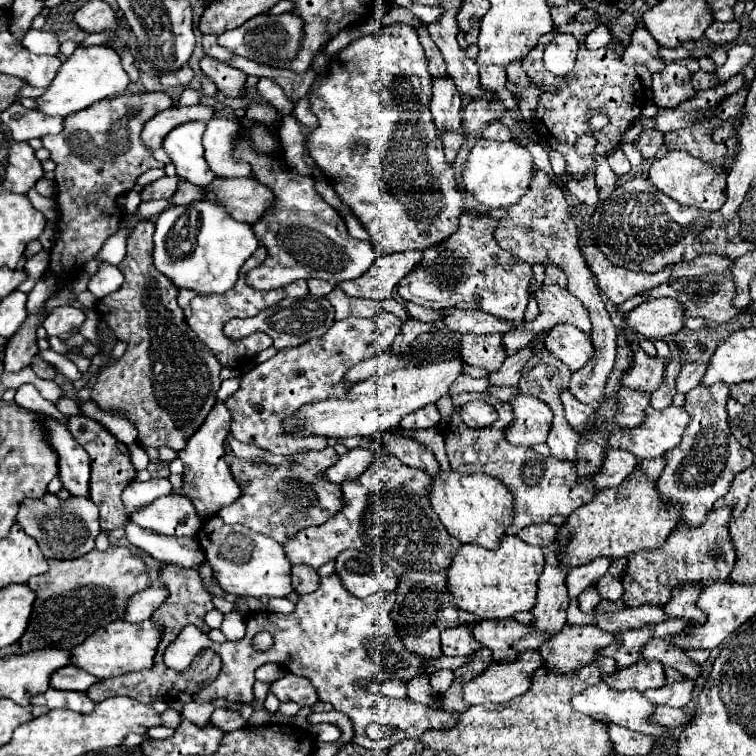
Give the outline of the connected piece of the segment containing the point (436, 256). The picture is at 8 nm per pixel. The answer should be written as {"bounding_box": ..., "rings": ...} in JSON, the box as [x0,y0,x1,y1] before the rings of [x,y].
{"bounding_box":[396,212,534,326],"rings":[[[464,212],[460,218],[460,228],[440,246],[424,250],[422,262],[400,282],[396,292],[404,300],[432,310],[456,308],[456,304],[462,302],[470,306],[480,304],[480,310],[512,320],[514,326],[522,326],[534,272],[532,266],[520,262],[520,258],[512,258],[512,254],[498,246],[494,240],[494,228],[496,220],[476,218],[472,212]]]}

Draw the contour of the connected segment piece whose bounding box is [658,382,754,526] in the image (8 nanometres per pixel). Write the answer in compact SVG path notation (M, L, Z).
M718 382L716 386L696 386L690 390L686 394L684 408L692 416L692 422L684 430L682 442L664 454L668 462L658 478L658 490L682 504L682 520L686 520L690 526L700 526L714 502L728 492L736 472L752 466L754 454L732 438L726 412L728 398L730 386L724 386L724 382Z

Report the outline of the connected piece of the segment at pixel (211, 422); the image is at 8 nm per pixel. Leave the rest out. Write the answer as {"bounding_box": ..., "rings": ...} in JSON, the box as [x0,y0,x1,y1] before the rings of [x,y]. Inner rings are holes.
{"bounding_box":[178,404,242,520],"rings":[[[216,404],[214,410],[204,420],[204,424],[188,440],[188,446],[182,452],[178,452],[180,460],[184,462],[182,488],[178,494],[188,496],[192,500],[192,504],[202,520],[218,514],[220,508],[236,502],[236,498],[240,498],[240,494],[242,494],[238,482],[232,478],[230,466],[224,460],[224,440],[226,440],[228,432],[230,432],[228,408],[224,404]]]}

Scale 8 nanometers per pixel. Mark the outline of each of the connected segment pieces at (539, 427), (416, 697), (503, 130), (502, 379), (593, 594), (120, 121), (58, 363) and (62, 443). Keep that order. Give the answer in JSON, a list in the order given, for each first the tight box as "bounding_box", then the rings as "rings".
[{"bounding_box":[506,394,552,446],"rings":[[[518,394],[512,400],[516,422],[506,430],[506,438],[518,446],[534,446],[546,442],[546,436],[552,428],[552,410],[546,402],[532,396]]]},{"bounding_box":[408,676,436,706],"rings":[[[426,676],[414,678],[412,682],[408,682],[408,698],[426,706],[432,706],[436,702],[436,692],[430,686],[430,680]]]},{"bounding_box":[482,122,510,142],"rings":[[[492,122],[488,124],[484,130],[482,130],[482,138],[488,138],[488,140],[496,140],[496,142],[506,142],[510,140],[510,130],[504,126],[504,122]]]},{"bounding_box":[488,344,544,386],"rings":[[[528,344],[516,356],[506,358],[504,364],[502,364],[502,368],[498,372],[492,372],[488,376],[490,384],[496,384],[496,386],[516,386],[518,380],[520,380],[520,376],[522,376],[522,370],[524,370],[526,362],[532,358],[532,354],[536,350],[544,350],[544,348],[536,348],[536,346]]]},{"bounding_box":[578,586,602,614],"rings":[[[590,586],[588,590],[584,590],[584,592],[578,596],[578,606],[580,606],[582,612],[590,614],[590,612],[596,608],[596,604],[598,604],[600,600],[602,600],[602,598],[600,598],[596,586]]]},{"bounding_box":[42,92,176,274],"rings":[[[154,92],[154,94],[122,94],[118,98],[110,98],[104,102],[96,102],[88,110],[80,110],[76,114],[70,114],[64,118],[64,130],[56,136],[44,136],[42,144],[50,150],[52,160],[56,162],[56,184],[58,184],[58,196],[56,206],[60,210],[58,216],[58,238],[50,254],[50,270],[56,274],[64,274],[76,268],[82,268],[88,260],[92,260],[108,236],[112,236],[124,218],[122,210],[114,210],[118,206],[118,198],[126,194],[130,188],[134,188],[140,174],[152,168],[164,168],[164,162],[158,162],[152,156],[152,150],[148,150],[140,142],[140,130],[144,128],[144,122],[158,114],[160,110],[168,110],[176,104],[176,100],[166,92]]]},{"bounding_box":[37,348,82,382],"rings":[[[50,348],[44,351],[39,351],[37,354],[48,363],[54,365],[64,376],[66,376],[72,382],[79,380],[82,377],[82,374],[77,366],[72,361],[67,359],[66,356],[60,355]]]},{"bounding_box":[46,418,90,498],"rings":[[[46,418],[48,440],[58,452],[60,458],[60,480],[70,496],[88,498],[88,482],[90,482],[90,458],[88,452],[72,438],[70,430],[56,420]]]}]

